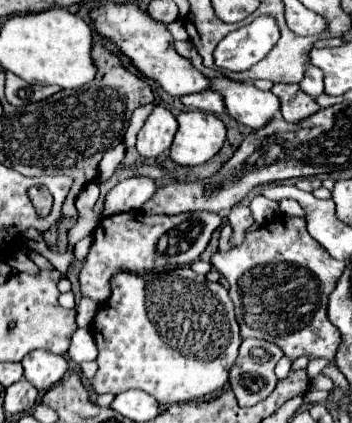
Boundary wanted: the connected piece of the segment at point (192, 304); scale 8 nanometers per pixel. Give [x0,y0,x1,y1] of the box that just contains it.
[92,267,240,407]

